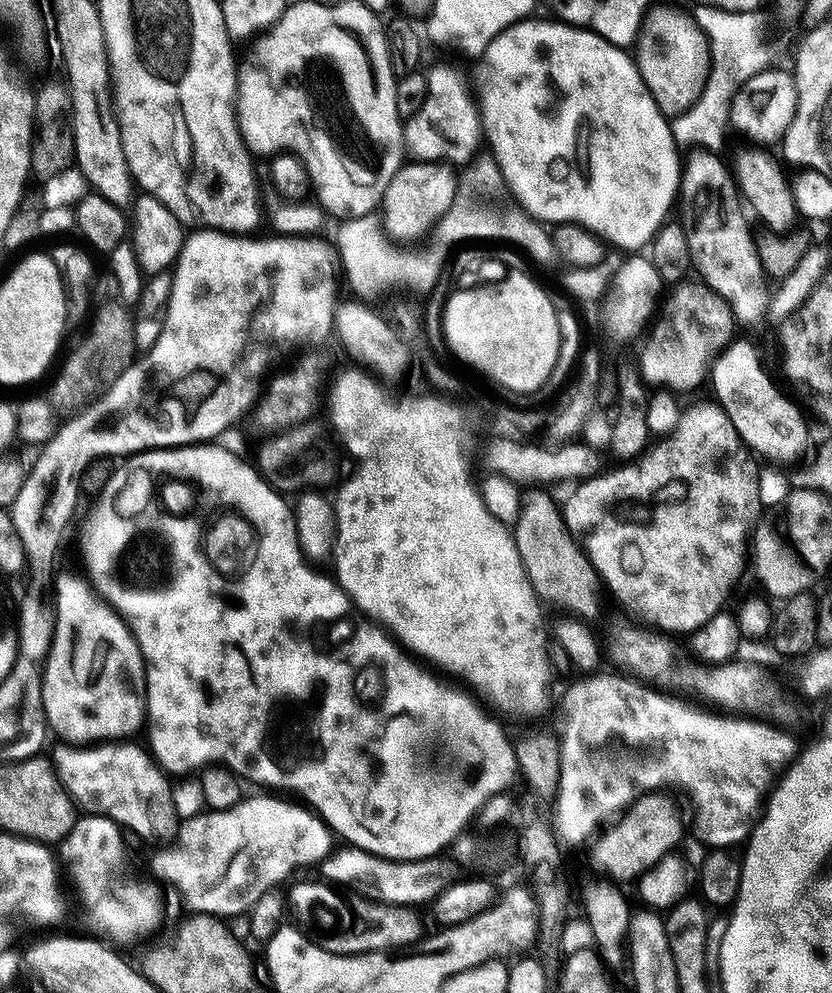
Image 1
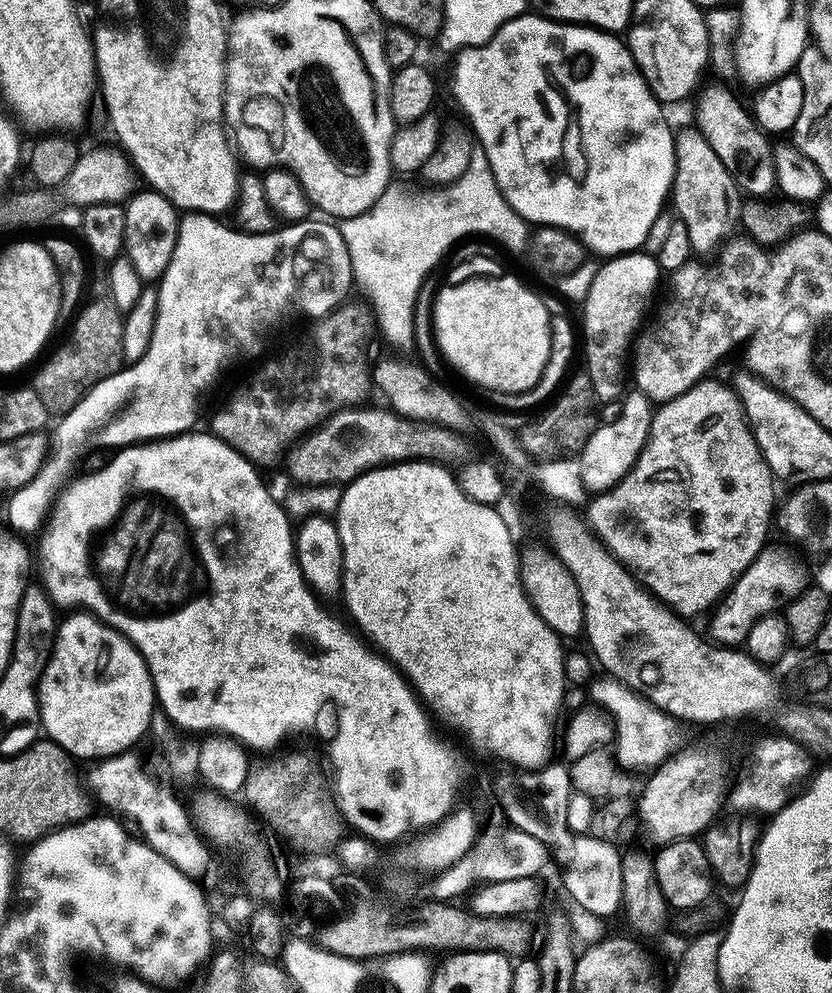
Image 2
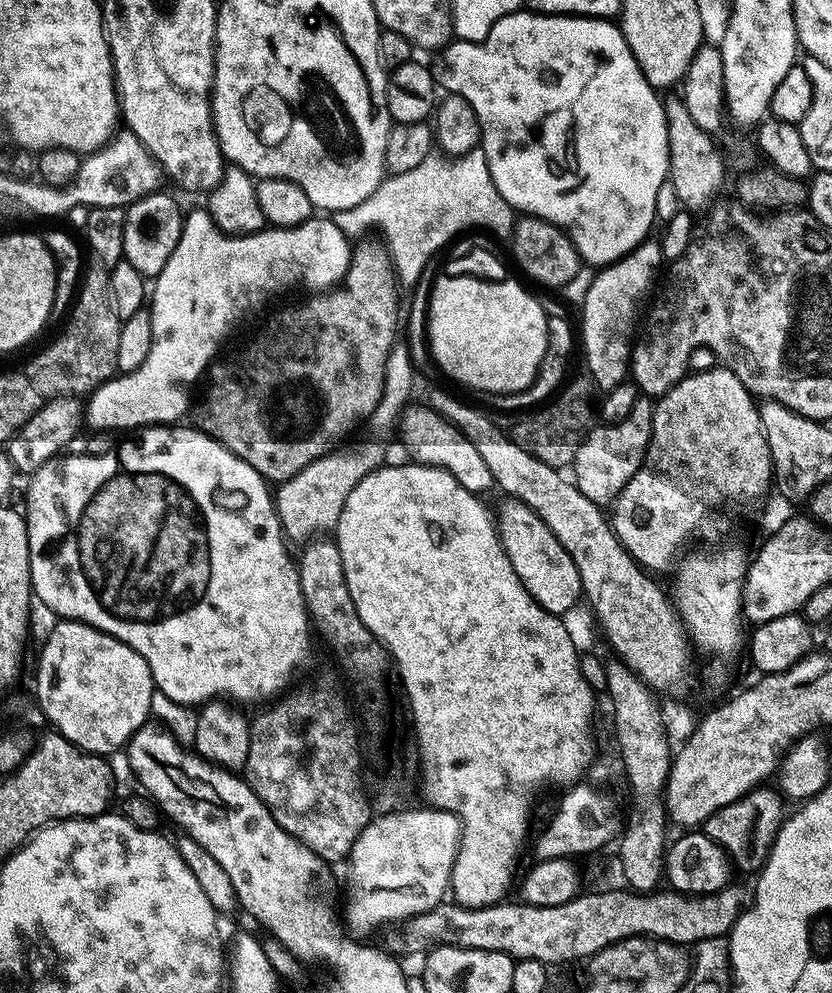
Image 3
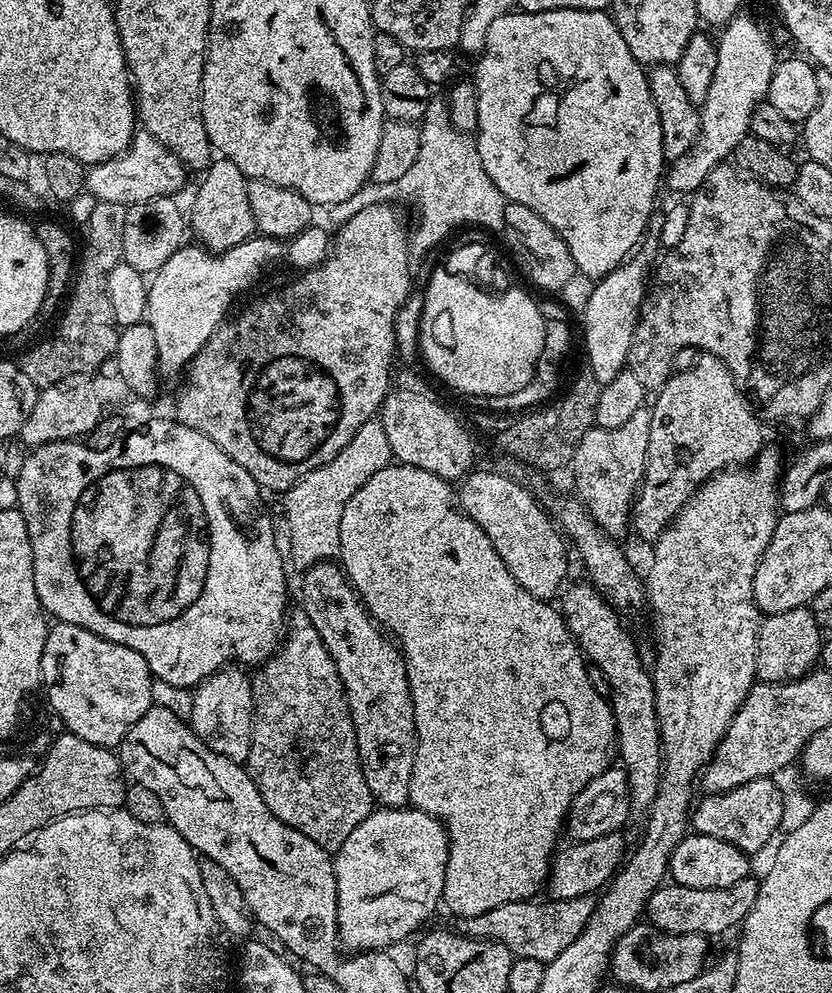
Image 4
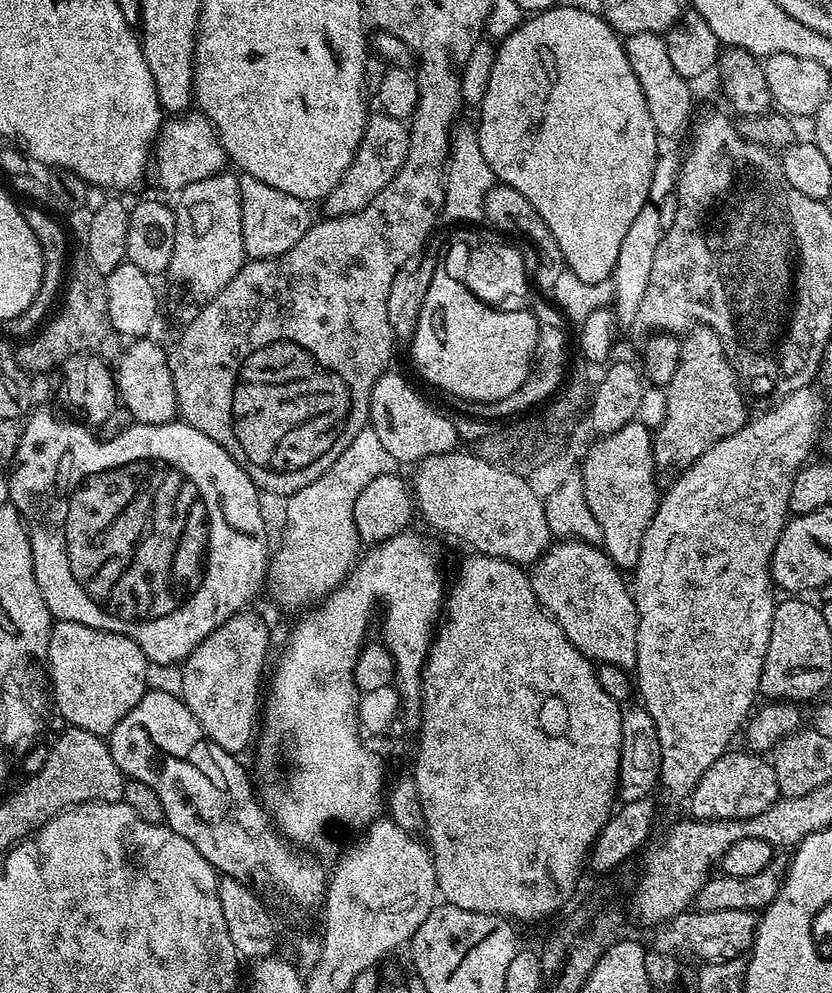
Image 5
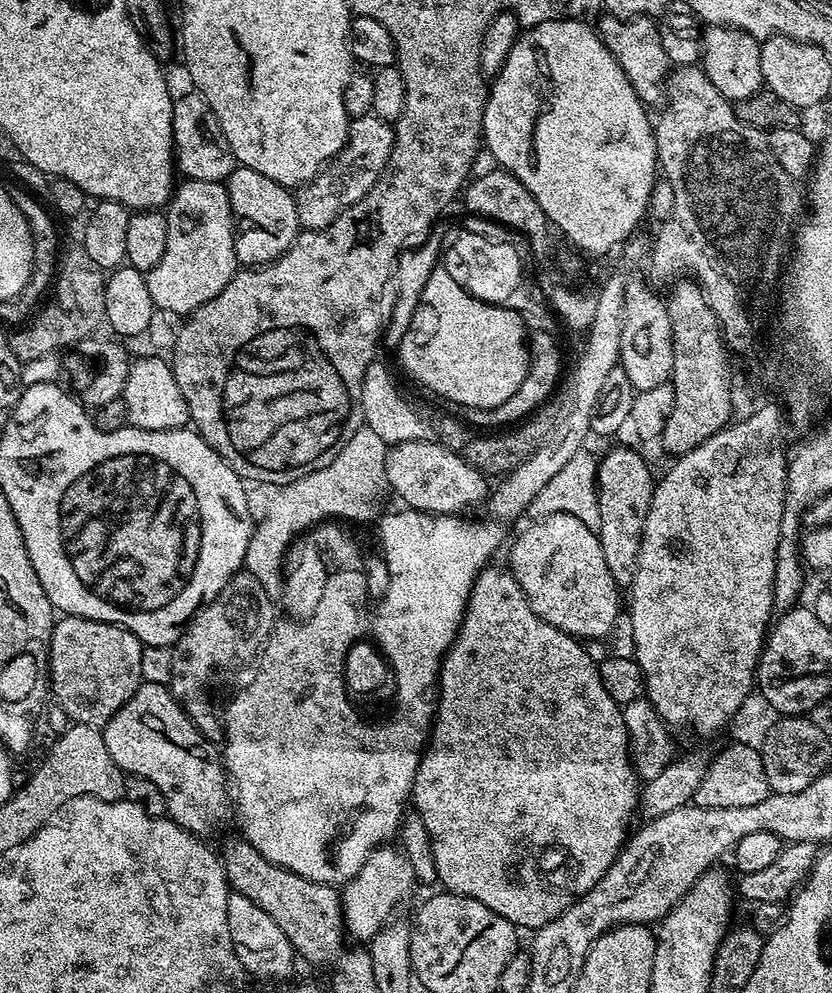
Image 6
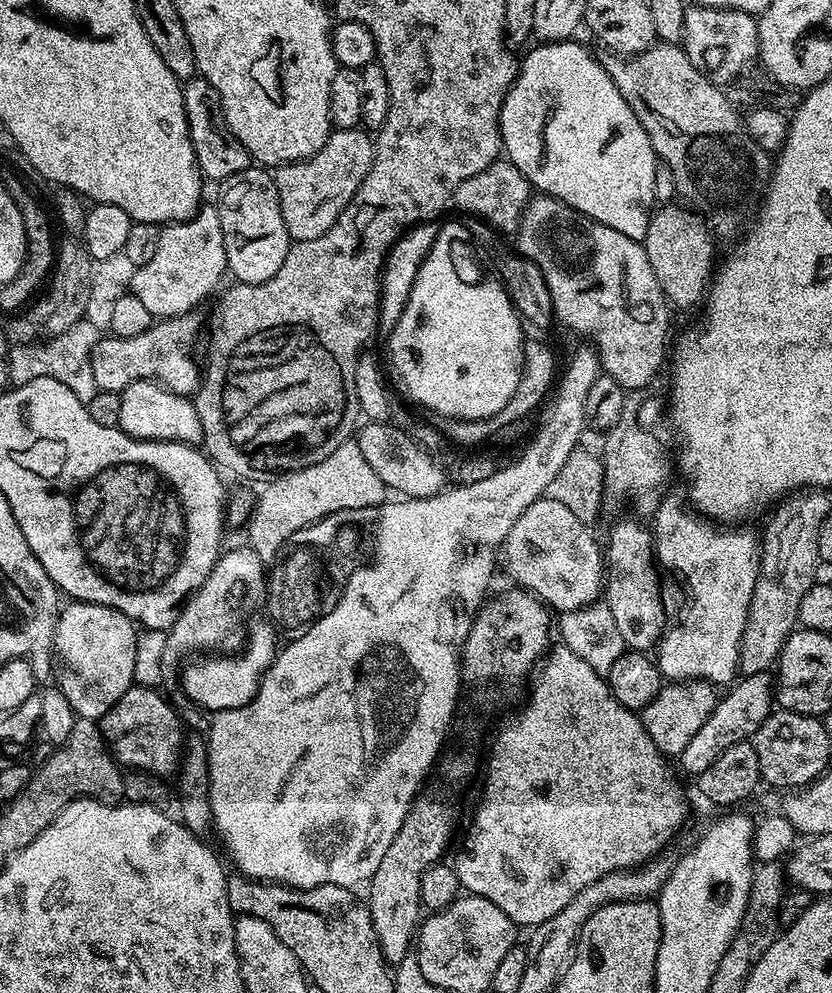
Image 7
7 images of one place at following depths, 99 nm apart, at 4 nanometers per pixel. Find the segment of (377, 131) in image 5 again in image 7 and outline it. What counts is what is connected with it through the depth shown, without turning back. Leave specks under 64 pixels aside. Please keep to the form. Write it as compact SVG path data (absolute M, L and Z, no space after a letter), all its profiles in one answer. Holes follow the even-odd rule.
M359 127L336 128L328 141L307 160L293 160L275 169L278 198L286 222L289 241L322 238L354 198L368 173L376 153L373 137Z

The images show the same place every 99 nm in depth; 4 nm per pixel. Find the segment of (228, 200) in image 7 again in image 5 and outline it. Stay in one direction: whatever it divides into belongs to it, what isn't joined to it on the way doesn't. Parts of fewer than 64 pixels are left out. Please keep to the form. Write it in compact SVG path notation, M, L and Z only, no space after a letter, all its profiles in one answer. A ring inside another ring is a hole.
M241 175L239 181L245 257L271 260L290 250L290 246L294 246L294 242L298 242L298 238L302 238L310 226L309 205L294 198L294 194L282 194L282 190L274 190L274 186L266 186L266 182L258 182L258 178L253 176Z

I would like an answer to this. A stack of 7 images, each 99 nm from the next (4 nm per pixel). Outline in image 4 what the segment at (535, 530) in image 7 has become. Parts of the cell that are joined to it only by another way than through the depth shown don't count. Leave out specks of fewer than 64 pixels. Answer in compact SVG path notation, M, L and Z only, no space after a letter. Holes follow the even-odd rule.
M590 582L583 583L565 589L561 595L560 610L585 657L604 672L609 682L609 697L616 724L617 755L628 776L629 819L640 824L647 819L657 797L663 772L660 720L657 718L653 680L646 664L644 668L631 634L620 622L619 611Z

